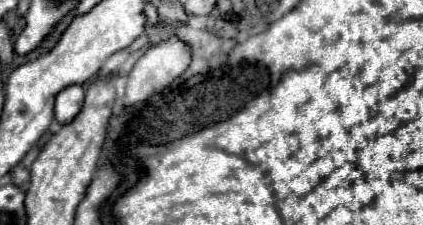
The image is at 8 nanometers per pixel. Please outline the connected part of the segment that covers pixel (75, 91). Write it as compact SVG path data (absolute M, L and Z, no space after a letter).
M71 85L57 95L55 119L59 121L59 125L67 125L77 117L77 113L83 107L83 93L85 91L81 85Z

